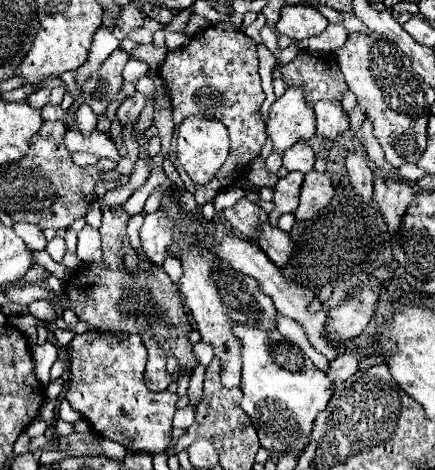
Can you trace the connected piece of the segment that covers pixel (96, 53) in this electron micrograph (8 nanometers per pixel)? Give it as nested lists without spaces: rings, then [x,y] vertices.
[[[110,25],[98,27],[98,31],[92,39],[88,61],[80,69],[76,69],[76,85],[78,85],[78,91],[80,91],[80,97],[74,99],[76,103],[82,103],[82,89],[84,89],[84,83],[88,81],[88,77],[92,77],[100,69],[102,61],[106,61],[106,57],[118,47],[120,47],[120,41],[112,35],[112,27]]]

